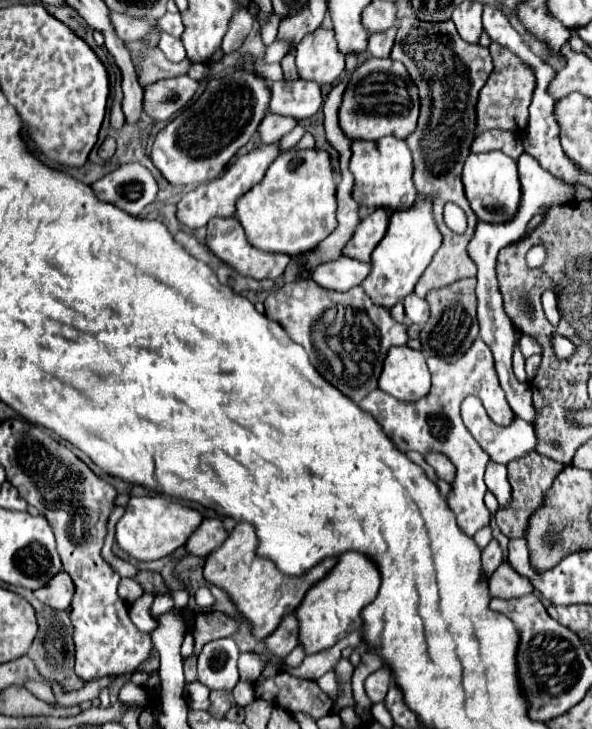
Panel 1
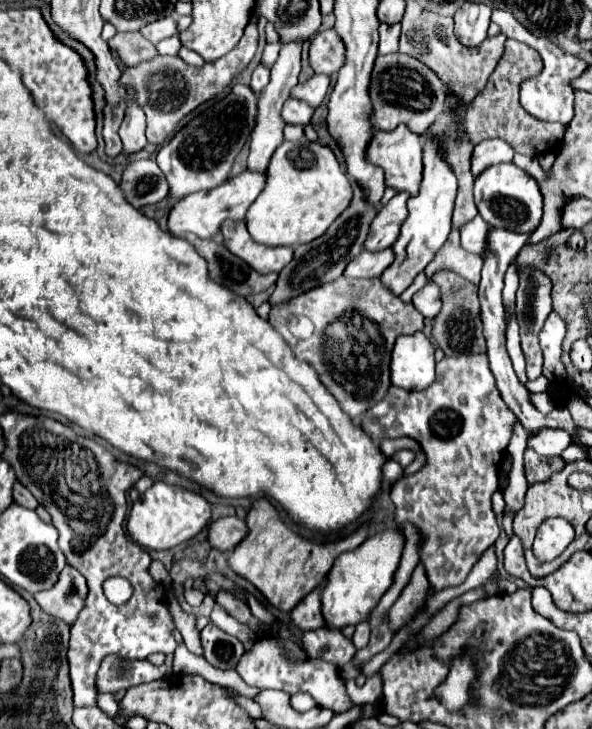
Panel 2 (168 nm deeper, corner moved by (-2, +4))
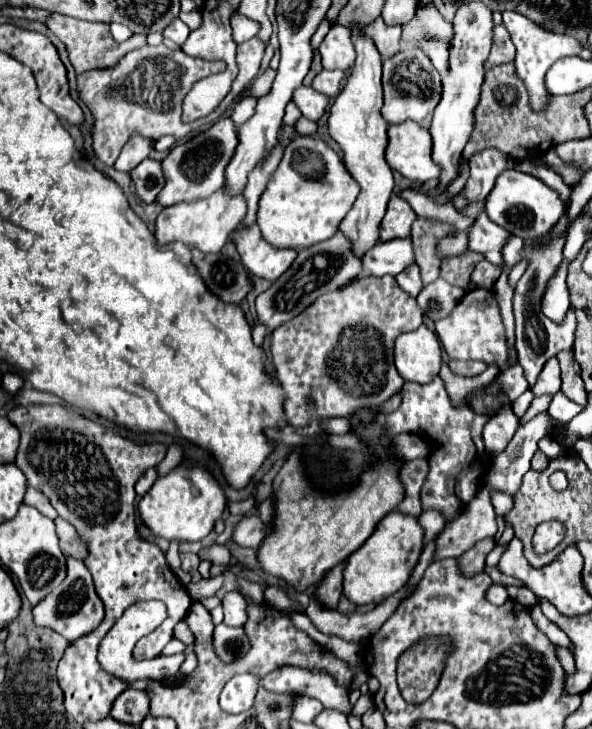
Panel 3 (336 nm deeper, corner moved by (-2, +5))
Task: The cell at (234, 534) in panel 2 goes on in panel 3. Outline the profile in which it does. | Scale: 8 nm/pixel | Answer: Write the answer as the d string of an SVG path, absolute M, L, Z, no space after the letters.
M257 515L243 517L233 533L233 541L241 547L259 547L261 541L265 539L267 527Z

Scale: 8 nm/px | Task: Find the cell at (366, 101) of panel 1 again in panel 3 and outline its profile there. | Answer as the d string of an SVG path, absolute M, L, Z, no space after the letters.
M405 47L383 63L383 91L385 105L381 113L389 125L403 123L407 119L417 121L419 125L429 125L435 105L439 103L441 75L419 47Z

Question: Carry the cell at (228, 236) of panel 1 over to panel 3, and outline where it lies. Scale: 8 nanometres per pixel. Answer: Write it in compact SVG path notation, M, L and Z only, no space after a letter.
M257 225L251 229L237 229L235 231L235 247L241 255L243 265L261 279L275 281L279 279L295 261L295 249L277 249L267 243Z

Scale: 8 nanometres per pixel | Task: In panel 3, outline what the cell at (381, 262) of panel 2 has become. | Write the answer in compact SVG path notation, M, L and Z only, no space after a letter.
M411 237L391 239L375 245L375 249L369 249L365 253L361 263L365 275L373 275L373 277L399 275L401 271L405 271L415 263Z

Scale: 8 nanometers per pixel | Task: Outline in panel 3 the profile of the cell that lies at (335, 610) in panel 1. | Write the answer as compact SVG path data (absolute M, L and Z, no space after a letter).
M391 511L385 515L373 535L347 559L345 579L343 579L343 593L355 603L379 603L387 599L391 593L405 587L411 577L413 567L419 561L423 551L423 527L419 519L413 515L405 515L401 511Z

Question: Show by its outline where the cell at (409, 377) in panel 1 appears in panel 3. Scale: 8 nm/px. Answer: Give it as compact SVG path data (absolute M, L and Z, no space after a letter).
M421 325L417 331L411 333L403 333L397 341L395 341L395 365L399 375L405 381L413 381L413 383L431 383L441 369L441 343L437 339L437 335L427 329L425 325Z

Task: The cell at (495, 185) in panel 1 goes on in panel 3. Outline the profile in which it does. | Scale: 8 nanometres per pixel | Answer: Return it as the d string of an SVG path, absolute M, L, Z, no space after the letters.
M507 169L499 175L493 191L489 193L485 211L493 223L503 227L511 235L517 235L521 239L539 239L547 235L555 227L555 223L563 217L565 201L561 199L559 193L549 189L537 177L515 171L515 169Z

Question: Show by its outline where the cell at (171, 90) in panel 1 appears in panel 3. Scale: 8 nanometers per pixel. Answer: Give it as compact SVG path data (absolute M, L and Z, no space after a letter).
M255 37L247 43L237 45L239 75L233 83L231 93L223 99L223 103L217 107L217 111L213 111L209 117L193 121L193 123L181 121L181 101L187 95L187 91L193 87L195 81L219 71L217 61L203 61L197 57L189 57L181 49L171 51L161 43L157 47L143 45L139 49L129 51L115 67L95 69L95 71L77 75L79 97L91 109L91 115L93 115L91 137L93 137L95 157L103 165L111 167L117 161L123 145L133 135L141 135L151 141L157 141L163 135L175 135L177 139L187 139L191 135L205 131L217 119L227 115L227 109L233 103L233 99L237 97L237 93L243 91L247 87L247 83L253 81L253 77L259 73L263 51L265 51L265 45L259 45L259 41L255 41Z

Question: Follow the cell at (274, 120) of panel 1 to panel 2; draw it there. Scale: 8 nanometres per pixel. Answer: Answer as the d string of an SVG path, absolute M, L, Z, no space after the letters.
M289 98L285 104L283 104L283 110L281 110L281 118L285 124L301 124L305 126L311 116L313 116L313 108L307 106L305 102L299 102L299 100L293 100Z

